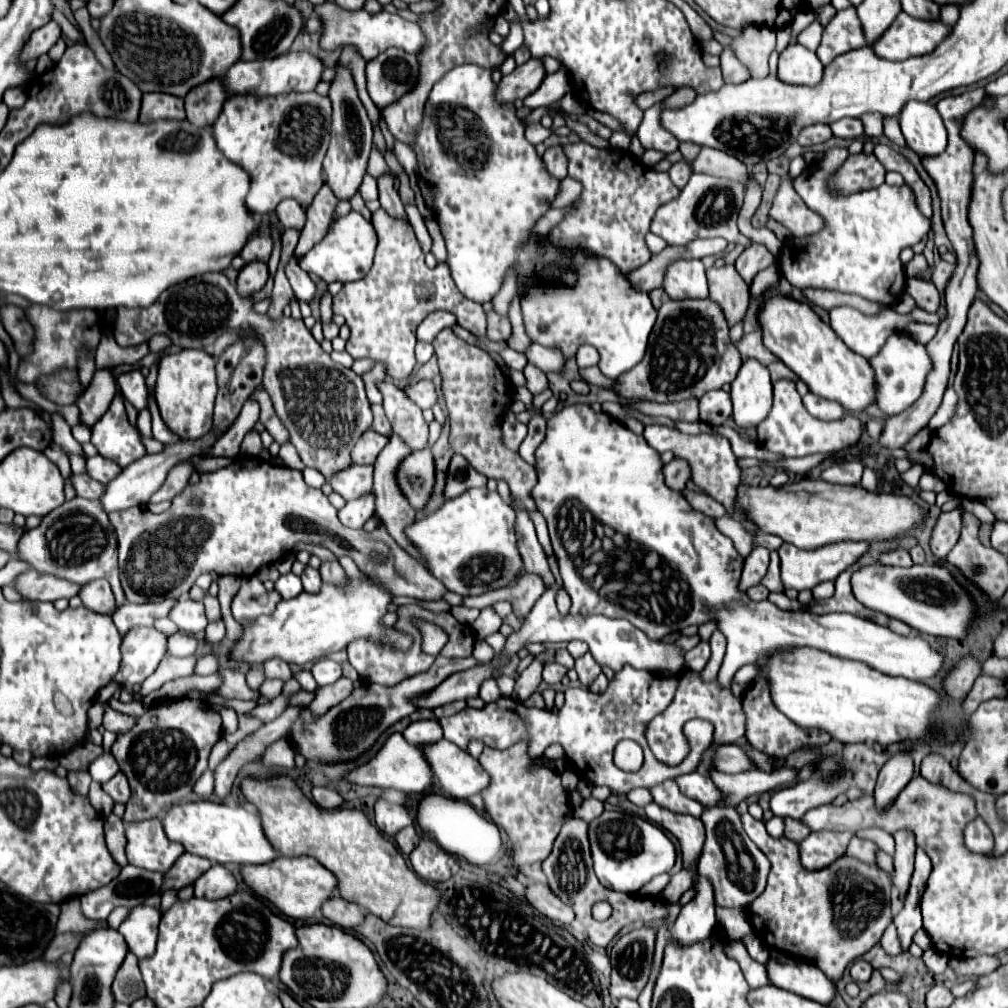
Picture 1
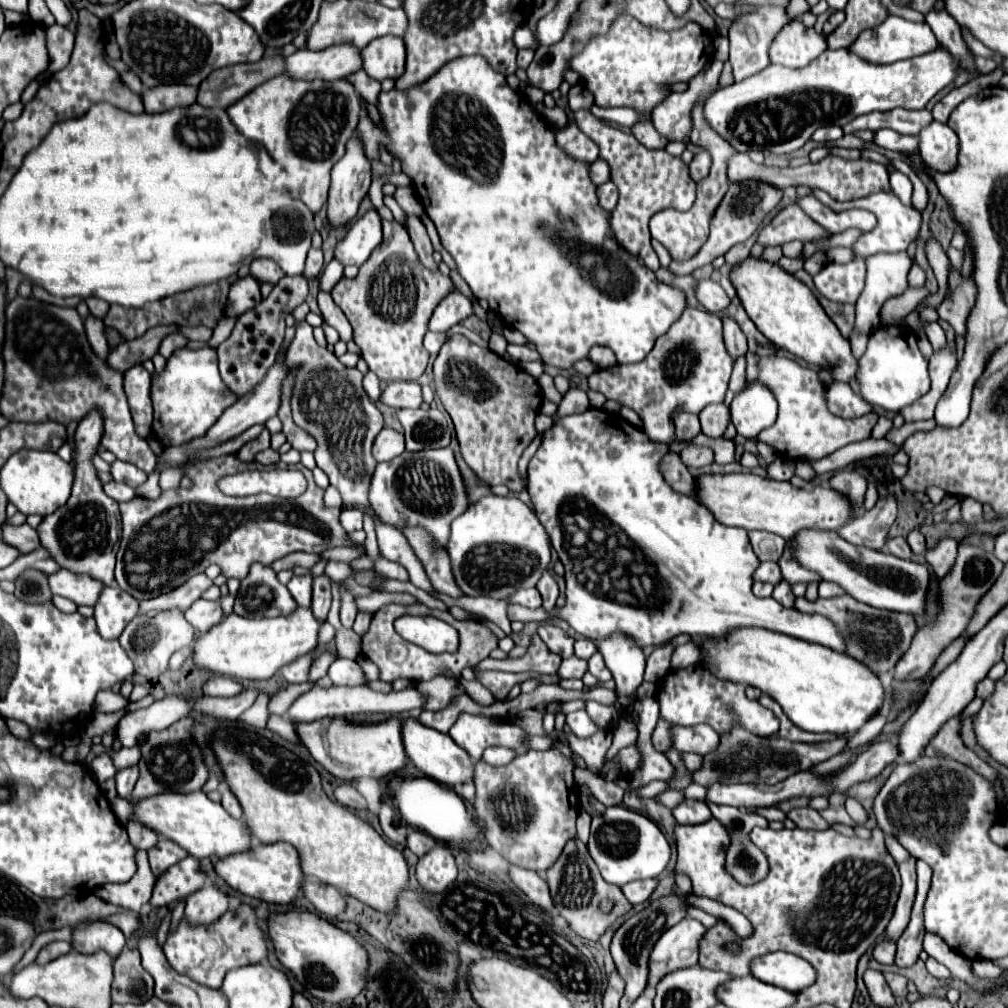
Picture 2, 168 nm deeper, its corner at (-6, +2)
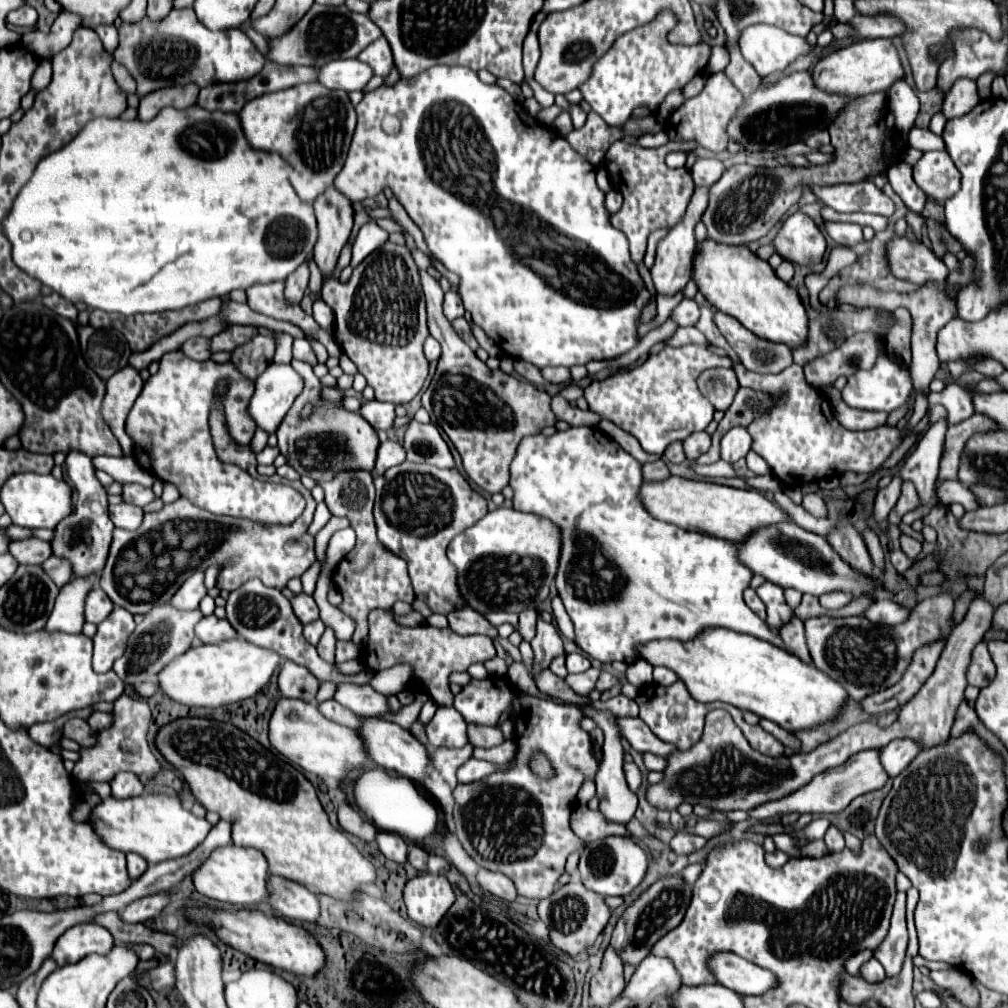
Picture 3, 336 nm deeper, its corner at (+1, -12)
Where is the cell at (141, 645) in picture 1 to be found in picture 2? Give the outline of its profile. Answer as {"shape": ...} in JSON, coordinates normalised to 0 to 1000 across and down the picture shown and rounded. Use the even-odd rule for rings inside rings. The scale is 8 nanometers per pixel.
{"shape":[[[166,605],[166,607],[158,607],[154,611],[146,611],[146,609],[134,611],[126,619],[122,629],[118,631],[118,637],[122,639],[122,643],[134,657],[134,667],[148,675],[154,675],[166,665],[170,649],[176,645],[188,643],[191,633],[193,633],[193,623],[189,623],[189,619],[184,615],[182,607]]]}

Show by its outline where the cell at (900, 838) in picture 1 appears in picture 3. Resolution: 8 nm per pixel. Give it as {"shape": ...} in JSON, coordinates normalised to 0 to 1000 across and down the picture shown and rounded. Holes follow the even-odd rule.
{"shape":[[[891,885],[887,905],[885,905],[885,917],[881,931],[869,940],[867,950],[873,952],[873,956],[879,962],[881,970],[887,970],[895,964],[897,950],[901,940],[901,923],[899,923],[899,887]]]}

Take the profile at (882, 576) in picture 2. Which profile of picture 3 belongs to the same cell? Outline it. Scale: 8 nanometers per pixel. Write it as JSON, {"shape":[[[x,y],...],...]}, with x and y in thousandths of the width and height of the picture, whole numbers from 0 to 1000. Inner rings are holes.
{"shape":[[[786,516],[782,518],[772,518],[766,522],[750,524],[738,538],[732,540],[732,556],[746,565],[746,569],[758,571],[758,575],[768,577],[776,583],[788,583],[796,589],[819,589],[825,585],[837,585],[843,587],[845,591],[851,589],[869,589],[873,579],[869,573],[861,573],[847,563],[843,563],[821,540],[821,536],[813,530],[802,528],[788,520]]]}

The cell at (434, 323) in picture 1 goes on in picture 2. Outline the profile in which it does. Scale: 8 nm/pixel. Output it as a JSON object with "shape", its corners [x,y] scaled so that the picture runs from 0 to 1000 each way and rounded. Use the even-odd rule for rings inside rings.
{"shape":[[[451,288],[447,294],[443,294],[443,298],[439,298],[428,317],[426,317],[426,327],[428,329],[443,329],[449,323],[453,323],[457,317],[461,317],[463,313],[467,313],[467,300],[455,290]]]}

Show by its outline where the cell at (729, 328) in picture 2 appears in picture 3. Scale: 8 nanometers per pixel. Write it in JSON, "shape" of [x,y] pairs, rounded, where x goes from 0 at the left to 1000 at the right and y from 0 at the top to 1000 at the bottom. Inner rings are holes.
{"shape":[[[708,365],[692,373],[692,385],[710,407],[720,409],[734,383],[726,365]]]}

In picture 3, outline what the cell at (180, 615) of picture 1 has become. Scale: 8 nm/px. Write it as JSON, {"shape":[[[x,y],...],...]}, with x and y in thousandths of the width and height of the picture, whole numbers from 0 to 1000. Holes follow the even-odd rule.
{"shape":[[[212,609],[204,611],[196,621],[194,621],[194,631],[202,639],[218,639],[224,635],[236,633],[236,627],[228,621],[226,615],[218,615]]]}

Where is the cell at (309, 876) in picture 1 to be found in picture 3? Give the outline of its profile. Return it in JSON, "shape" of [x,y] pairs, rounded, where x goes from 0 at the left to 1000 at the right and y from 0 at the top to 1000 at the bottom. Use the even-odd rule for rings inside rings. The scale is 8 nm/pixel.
{"shape":[[[226,837],[210,843],[206,853],[200,859],[196,859],[196,863],[192,863],[190,875],[198,887],[210,893],[218,893],[234,899],[250,899],[266,891],[266,881],[264,881],[266,869],[268,869],[266,857],[262,847],[258,847],[258,843]]]}

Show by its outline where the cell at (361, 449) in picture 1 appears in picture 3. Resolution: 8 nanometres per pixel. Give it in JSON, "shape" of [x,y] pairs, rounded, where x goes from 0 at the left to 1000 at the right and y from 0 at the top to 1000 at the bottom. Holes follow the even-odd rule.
{"shape":[[[379,438],[375,444],[375,456],[373,456],[373,464],[371,470],[381,470],[385,464],[395,462],[403,456],[403,446],[399,440],[395,438]]]}

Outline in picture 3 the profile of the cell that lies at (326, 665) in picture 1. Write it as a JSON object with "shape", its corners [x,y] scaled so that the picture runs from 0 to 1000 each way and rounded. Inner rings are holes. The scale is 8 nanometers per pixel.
{"shape":[[[337,679],[331,694],[339,700],[347,702],[357,710],[381,710],[387,708],[385,690],[373,687],[369,681],[353,681],[353,679]]]}

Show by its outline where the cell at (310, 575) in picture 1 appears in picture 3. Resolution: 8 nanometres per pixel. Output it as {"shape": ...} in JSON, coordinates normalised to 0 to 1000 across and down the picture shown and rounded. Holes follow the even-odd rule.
{"shape":[[[313,615],[313,617],[310,617],[310,619],[304,619],[302,621],[302,633],[310,639],[310,641],[313,641],[315,639],[315,635],[317,635],[317,631],[319,631],[319,627],[321,627],[321,617],[319,615]]]}

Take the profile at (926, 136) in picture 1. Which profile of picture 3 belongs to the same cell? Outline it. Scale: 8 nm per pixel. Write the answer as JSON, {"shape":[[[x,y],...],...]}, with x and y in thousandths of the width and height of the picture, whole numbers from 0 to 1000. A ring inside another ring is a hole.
{"shape":[[[917,151],[907,165],[907,179],[921,196],[933,202],[952,188],[952,171],[940,151]]]}

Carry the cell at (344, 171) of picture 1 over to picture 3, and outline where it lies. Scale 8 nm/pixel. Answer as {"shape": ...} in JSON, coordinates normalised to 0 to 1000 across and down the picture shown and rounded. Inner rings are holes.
{"shape":[[[325,187],[312,200],[315,216],[315,240],[312,244],[312,260],[319,274],[329,276],[339,244],[345,240],[349,230],[351,208],[349,200],[341,196],[335,188]]]}

